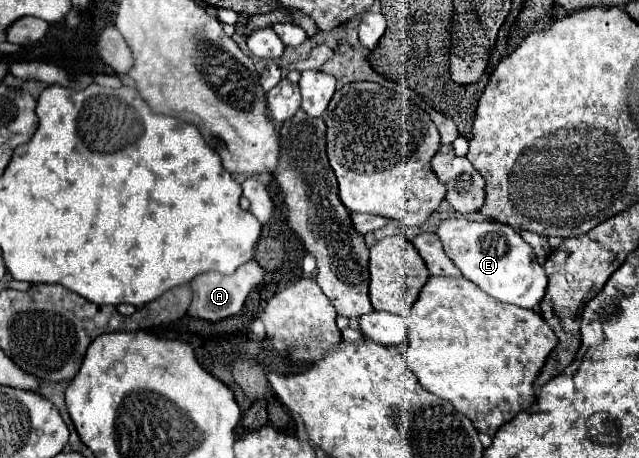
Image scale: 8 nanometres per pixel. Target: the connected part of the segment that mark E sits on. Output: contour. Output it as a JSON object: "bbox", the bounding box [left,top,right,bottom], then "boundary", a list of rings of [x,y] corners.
{"bbox":[437,219,547,309],"boundary":[[[447,219],[439,225],[437,235],[449,259],[461,269],[463,277],[473,281],[479,289],[491,297],[519,305],[525,309],[535,309],[547,287],[545,269],[539,265],[533,249],[521,239],[521,235],[497,221],[467,221],[467,219]]]}

